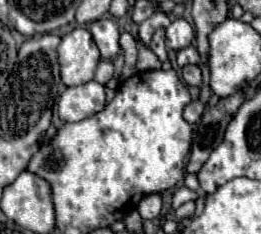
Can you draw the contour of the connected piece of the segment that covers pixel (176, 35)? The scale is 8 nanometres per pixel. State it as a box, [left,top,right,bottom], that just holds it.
[167,18,195,50]

